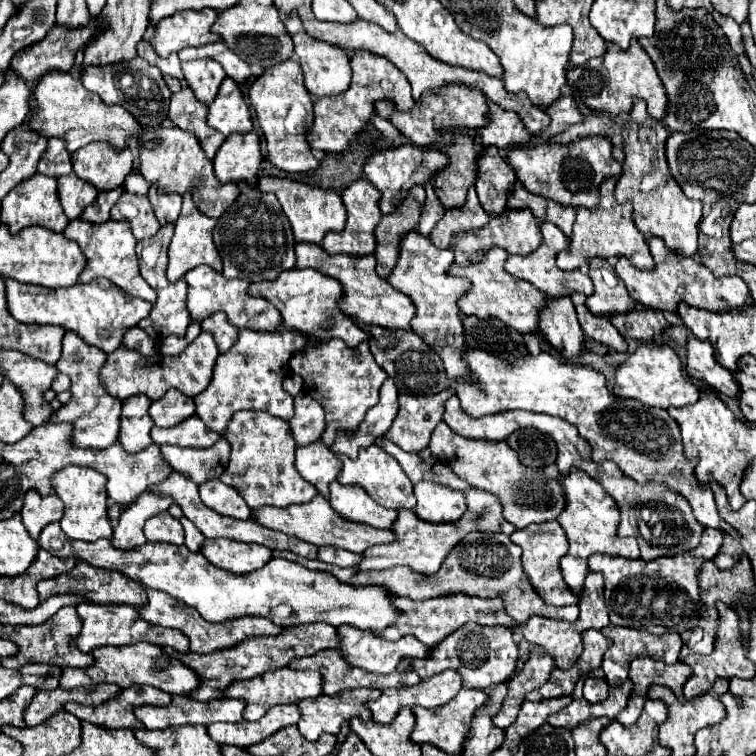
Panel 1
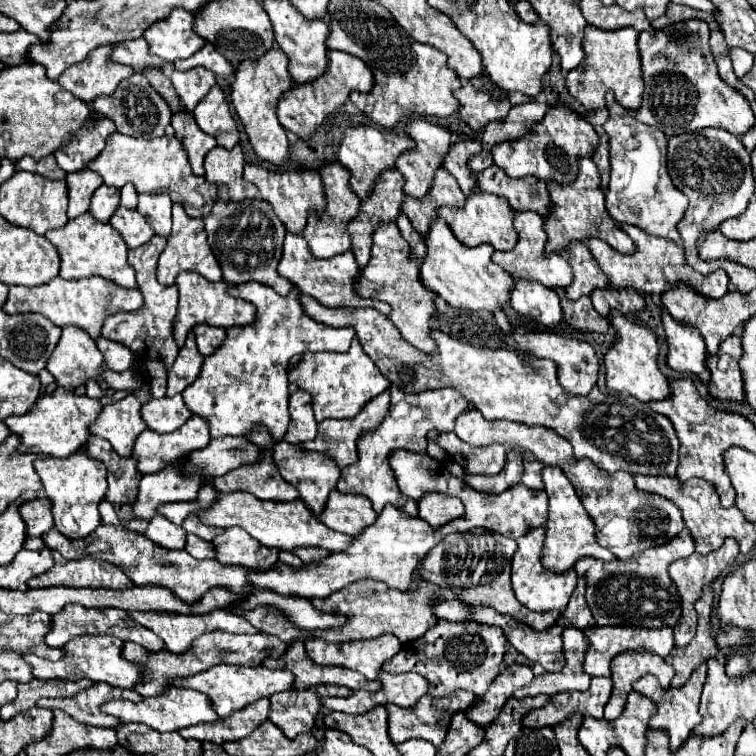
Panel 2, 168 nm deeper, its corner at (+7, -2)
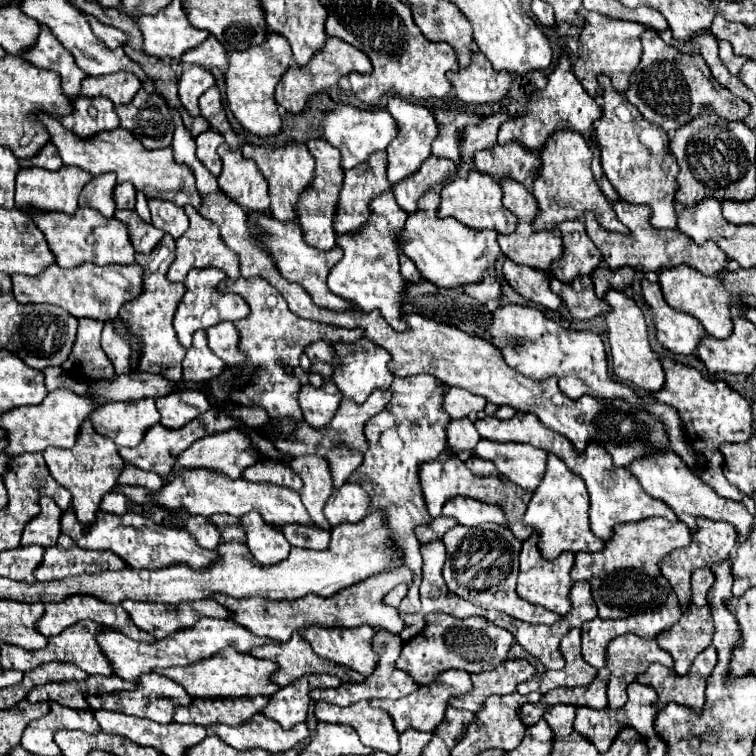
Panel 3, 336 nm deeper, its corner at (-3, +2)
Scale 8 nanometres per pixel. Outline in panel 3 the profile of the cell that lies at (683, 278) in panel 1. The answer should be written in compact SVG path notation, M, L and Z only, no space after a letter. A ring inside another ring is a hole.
M614 202L614 212L618 216L618 220L628 226L628 234L618 234L618 232L608 232L604 228L600 228L600 224L596 222L596 218L592 216L592 212L584 212L584 226L586 232L590 236L590 240L596 244L596 248L602 252L606 264L610 268L620 268L620 266L644 266L646 270L658 270L664 266L678 266L678 264L688 264L700 272L704 272L706 276L714 276L716 272L724 270L726 266L726 256L720 248L716 248L714 242L706 242L702 246L698 246L690 236L684 236L678 230L660 230L654 228L650 224L650 216L652 210L646 206L634 206L628 202Z

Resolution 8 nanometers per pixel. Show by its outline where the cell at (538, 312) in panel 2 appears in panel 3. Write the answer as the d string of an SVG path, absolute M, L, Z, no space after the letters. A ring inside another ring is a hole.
M504 260L502 264L502 274L506 278L506 282L518 292L522 294L526 300L534 302L534 304L542 304L544 308L550 310L558 310L562 300L560 296L556 296L550 290L550 276L542 270L536 268L528 268L528 266L520 266L520 264L512 264L512 260Z

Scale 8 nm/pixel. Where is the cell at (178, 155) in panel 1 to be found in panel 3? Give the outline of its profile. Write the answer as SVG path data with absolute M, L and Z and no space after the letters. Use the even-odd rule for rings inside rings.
M38 114L36 120L40 124L44 124L44 128L50 134L50 142L58 148L60 158L64 164L76 166L92 176L100 176L106 172L114 172L118 176L118 184L122 182L132 182L136 186L136 190L144 192L146 198L164 198L164 200L172 200L178 206L200 206L200 196L196 192L194 186L194 176L188 170L188 166L180 166L174 162L172 156L172 148L162 148L162 150L146 150L128 130L124 128L116 128L116 130L108 130L108 132L100 132L94 134L88 140L78 138L76 134L68 132L62 128L60 120L48 114Z

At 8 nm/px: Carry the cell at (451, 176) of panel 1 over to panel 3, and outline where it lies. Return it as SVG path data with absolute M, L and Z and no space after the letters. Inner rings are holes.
M398 96L388 98L386 110L392 114L392 118L396 120L396 124L400 128L396 138L386 148L386 152L388 152L388 168L386 168L388 182L396 184L396 180L404 180L404 176L410 176L412 172L416 172L416 168L420 168L420 164L432 154L430 146L432 146L432 140L436 138L436 120L428 108L416 106Z

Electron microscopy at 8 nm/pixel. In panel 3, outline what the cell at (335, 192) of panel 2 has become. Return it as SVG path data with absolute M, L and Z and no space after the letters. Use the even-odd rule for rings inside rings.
M324 138L308 140L306 146L316 162L316 168L312 184L300 194L296 202L296 214L302 226L304 242L308 242L318 250L330 250L336 244L336 232L332 228L332 212L336 212L336 196L340 194L340 180L344 178L342 176L344 170L340 168L340 152L336 152L336 148L332 148L332 144L328 144Z

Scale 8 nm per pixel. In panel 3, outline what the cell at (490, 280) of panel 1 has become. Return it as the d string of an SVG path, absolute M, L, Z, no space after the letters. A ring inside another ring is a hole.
M426 190L418 200L418 210L408 214L404 228L396 234L398 248L416 264L424 280L438 288L460 288L462 284L480 280L480 272L494 270L500 254L494 230L474 230L452 218L438 218L438 192Z

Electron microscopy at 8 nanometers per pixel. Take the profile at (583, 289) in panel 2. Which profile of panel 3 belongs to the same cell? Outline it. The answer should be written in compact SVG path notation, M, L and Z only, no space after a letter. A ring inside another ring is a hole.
M566 220L558 226L564 250L560 260L552 262L552 274L558 280L574 280L578 274L590 274L596 264L602 262L598 248L586 234L586 228L580 220Z

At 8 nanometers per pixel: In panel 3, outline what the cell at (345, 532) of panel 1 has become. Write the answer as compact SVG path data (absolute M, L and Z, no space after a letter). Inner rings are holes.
M182 468L178 474L172 476L168 484L164 484L158 492L152 492L152 502L168 510L180 510L184 506L190 514L202 516L212 516L218 512L244 516L252 510L258 510L264 520L268 520L268 524L274 524L276 528L282 528L288 522L306 524L306 508L294 490L266 482L258 484L244 478L232 480L230 476L222 472L212 472L208 468Z

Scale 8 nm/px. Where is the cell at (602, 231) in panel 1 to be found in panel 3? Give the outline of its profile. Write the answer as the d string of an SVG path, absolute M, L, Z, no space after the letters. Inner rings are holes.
M562 130L562 132L554 132L546 140L544 148L540 150L542 164L538 168L538 176L532 184L532 194L538 202L538 214L532 222L532 226L536 230L556 230L556 226L560 222L580 218L582 210L594 210L602 228L622 232L622 234L628 232L628 228L624 228L624 224L618 222L618 218L612 210L612 204L606 200L606 196L598 188L598 184L594 182L594 176L590 170L590 160L592 160L590 144L580 132Z

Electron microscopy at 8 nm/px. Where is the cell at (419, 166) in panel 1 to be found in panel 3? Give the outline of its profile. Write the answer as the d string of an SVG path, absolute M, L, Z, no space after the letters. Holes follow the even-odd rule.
M336 104L332 110L324 112L322 118L322 130L324 138L340 150L340 164L344 170L354 168L356 164L362 164L372 152L384 150L396 136L398 128L392 116L384 108L372 108L372 110L360 110L350 104Z

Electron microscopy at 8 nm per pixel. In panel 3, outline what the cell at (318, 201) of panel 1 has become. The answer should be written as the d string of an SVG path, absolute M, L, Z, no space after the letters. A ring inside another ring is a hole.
M288 142L284 146L256 146L256 144L244 144L242 146L244 158L250 158L256 162L260 172L264 174L268 186L270 186L270 212L276 220L294 220L294 204L300 196L300 192L312 182L312 168L314 160L306 148L306 144L300 142Z

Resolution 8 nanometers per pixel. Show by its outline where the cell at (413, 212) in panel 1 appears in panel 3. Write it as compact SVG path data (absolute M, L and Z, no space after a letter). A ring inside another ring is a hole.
M376 152L364 164L358 164L356 168L346 170L342 188L340 188L336 214L334 214L334 230L338 234L356 232L356 228L360 228L360 224L364 224L364 220L368 218L368 204L372 196L380 196L380 192L384 190L390 190L390 184L386 178L386 152Z

